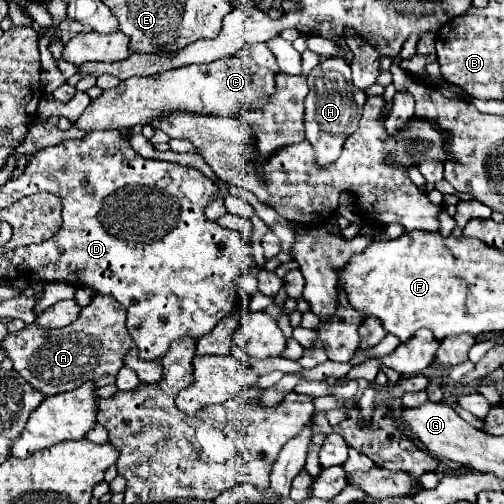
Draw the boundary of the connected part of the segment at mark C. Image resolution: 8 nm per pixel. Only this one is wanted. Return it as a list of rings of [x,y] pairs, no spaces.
[[[240,56],[222,58],[210,64],[190,64],[174,70],[160,72],[156,76],[128,78],[116,88],[104,90],[102,96],[84,110],[74,124],[80,130],[116,130],[136,124],[150,124],[154,118],[162,118],[172,110],[190,110],[198,114],[234,116],[244,104],[258,104],[258,96],[268,96],[274,90],[274,74],[268,68],[256,66]]]

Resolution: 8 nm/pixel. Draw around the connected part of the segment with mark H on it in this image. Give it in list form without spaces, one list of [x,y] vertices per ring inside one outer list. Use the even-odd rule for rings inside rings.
[[[328,58],[326,60],[328,70],[324,72],[310,72],[308,76],[308,96],[304,100],[306,114],[304,114],[304,130],[306,130],[306,140],[314,148],[316,156],[316,166],[324,168],[332,162],[342,152],[342,146],[346,138],[356,132],[358,120],[366,102],[366,94],[352,84],[350,78],[350,66],[342,62],[342,58]]]

